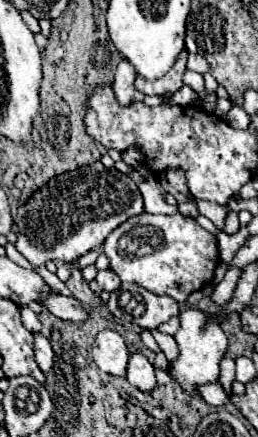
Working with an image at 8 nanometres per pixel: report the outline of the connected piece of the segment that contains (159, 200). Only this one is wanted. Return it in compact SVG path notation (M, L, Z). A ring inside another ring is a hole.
M141 181L139 183L139 191L145 199L145 211L147 213L163 213L163 215L175 215L179 213L177 207L169 205L165 201L165 193L163 193L163 187L159 185L159 181Z

